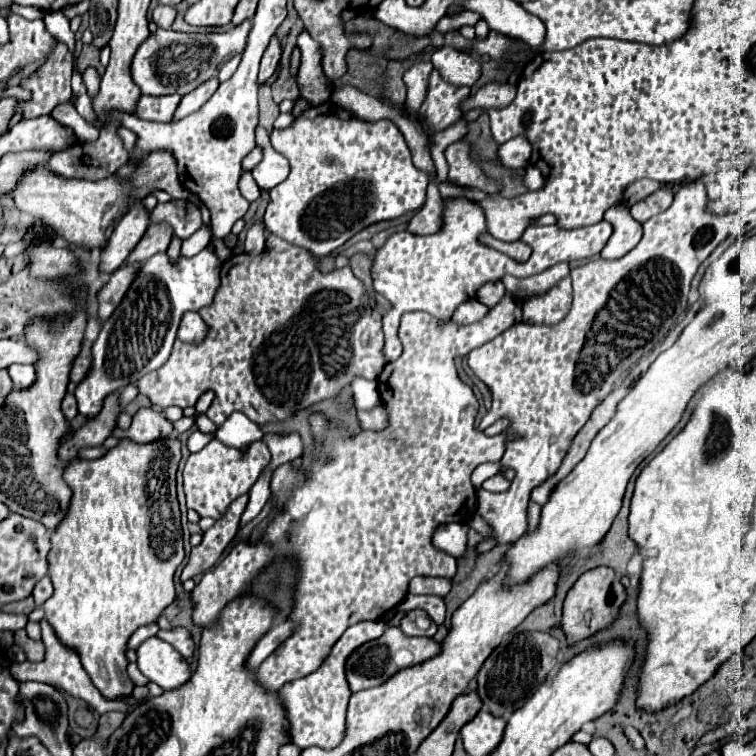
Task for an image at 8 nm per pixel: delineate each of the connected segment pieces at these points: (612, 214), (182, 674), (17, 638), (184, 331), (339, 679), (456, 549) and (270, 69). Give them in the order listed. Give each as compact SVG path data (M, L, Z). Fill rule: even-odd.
M623 194L622 201L610 207L606 211L606 217L604 217L604 221L612 223L614 235L610 237L608 245L602 249L602 253L600 253L602 259L620 259L632 247L636 247L640 237L642 237L642 225L630 217L630 211L628 211L627 207L622 207Z
M150 637L138 647L138 667L140 671L164 691L172 691L190 681L188 661L172 649L170 643Z
M24 629L16 631L14 633L14 643L20 645L24 651L26 651L26 657L28 661L44 661L44 653L46 653L46 647L42 641L32 641Z
M186 313L182 317L180 329L178 329L178 339L184 343L198 343L204 339L206 331L208 331L208 327L198 313Z
M384 619L382 621L362 621L344 631L344 635L336 641L332 647L328 659L322 663L318 671L314 671L308 677L302 677L298 681L286 683L278 693L284 699L288 719L290 719L290 739L300 749L306 747L322 747L322 749L334 749L338 741L344 739L346 733L346 707L350 699L350 687L346 683L346 659L352 655L354 649L360 645L378 639L386 629Z
M460 523L444 524L434 533L434 547L450 553L452 557L462 557L466 553L466 539L469 526Z
M272 37L272 41L270 41L270 45L268 45L268 49L266 49L264 57L262 57L262 63L260 63L258 85L264 85L264 83L274 75L276 65L278 65L278 61L280 61L280 53L282 53L280 43L278 43L276 37Z

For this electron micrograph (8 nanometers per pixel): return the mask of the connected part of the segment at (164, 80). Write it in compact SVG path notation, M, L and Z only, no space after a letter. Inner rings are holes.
M250 19L238 27L232 27L226 33L176 33L172 29L168 29L168 31L158 29L136 51L134 61L132 61L132 79L144 95L170 95L170 93L186 95L186 93L194 91L196 87L200 87L204 81L216 77L224 63L228 63L236 53L242 53L246 47L248 33L250 33Z

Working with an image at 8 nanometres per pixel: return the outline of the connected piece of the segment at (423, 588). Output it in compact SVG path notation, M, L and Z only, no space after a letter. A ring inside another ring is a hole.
M414 577L410 581L410 593L414 595L438 595L446 597L452 589L452 579L442 577Z

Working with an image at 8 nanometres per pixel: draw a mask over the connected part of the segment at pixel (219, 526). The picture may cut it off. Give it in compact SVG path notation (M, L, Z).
M248 495L238 497L226 509L226 513L204 533L202 543L198 547L192 547L188 565L182 571L182 581L192 579L200 573L206 573L210 567L216 565L216 561L220 559L220 555L224 553L224 549L234 539L234 535L240 527L240 517L246 509L246 503L248 503Z

